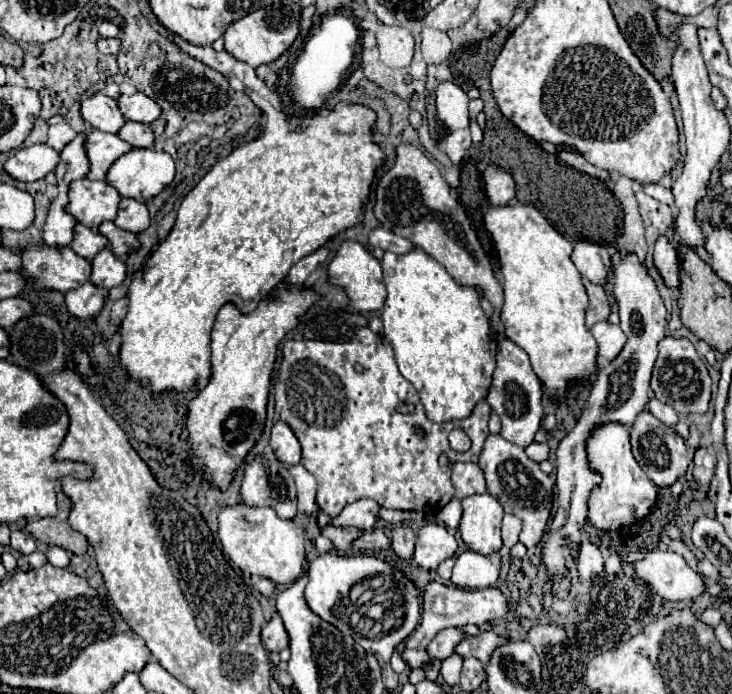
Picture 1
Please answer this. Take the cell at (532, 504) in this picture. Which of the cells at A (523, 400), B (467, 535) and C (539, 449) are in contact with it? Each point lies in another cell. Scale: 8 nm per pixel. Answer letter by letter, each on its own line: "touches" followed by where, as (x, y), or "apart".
A: touches (511, 441)
B: touches (497, 500)
C: touches (529, 457)

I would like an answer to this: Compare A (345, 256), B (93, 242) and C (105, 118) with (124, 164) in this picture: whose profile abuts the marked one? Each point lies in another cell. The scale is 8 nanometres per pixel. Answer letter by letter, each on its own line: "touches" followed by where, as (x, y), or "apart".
A: apart
B: apart
C: apart

